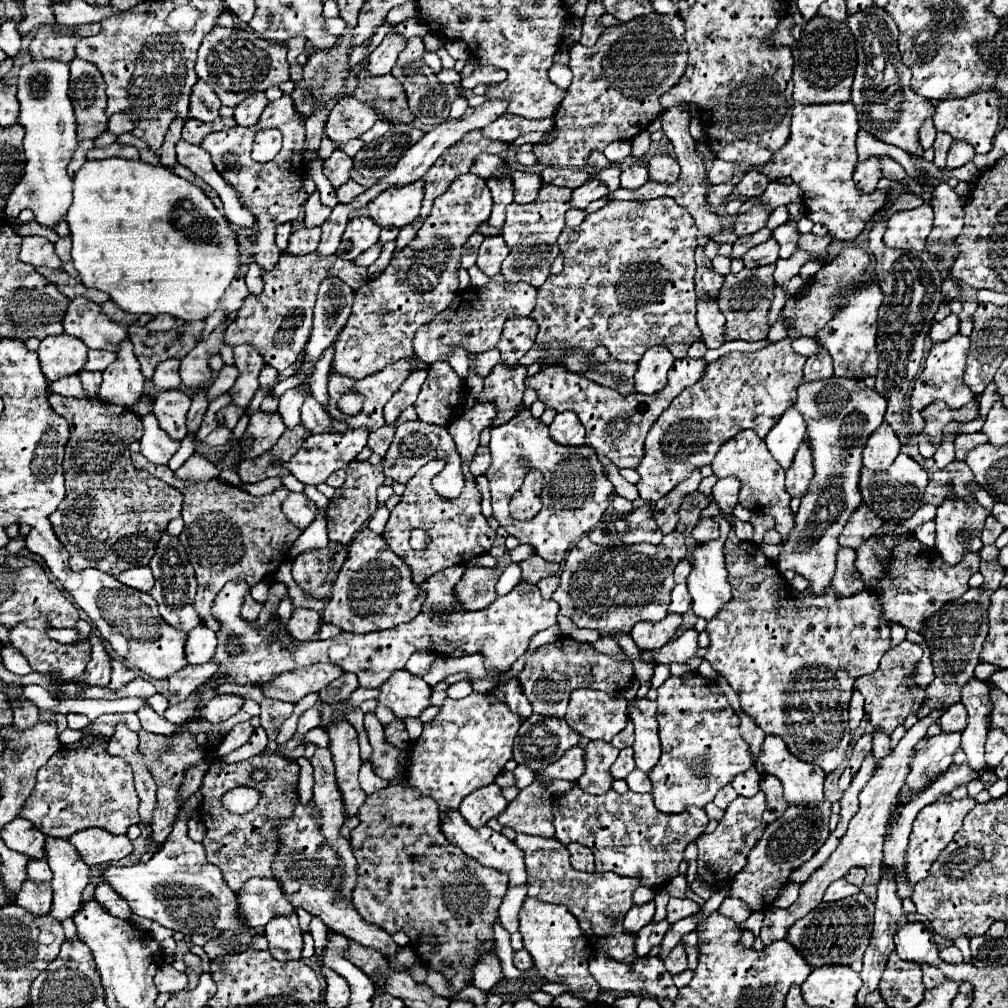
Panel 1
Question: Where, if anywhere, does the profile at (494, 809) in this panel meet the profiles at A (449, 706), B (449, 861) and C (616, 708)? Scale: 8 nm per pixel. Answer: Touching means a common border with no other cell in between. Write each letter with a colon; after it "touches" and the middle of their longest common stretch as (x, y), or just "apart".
A: touches (472, 791)
B: apart
C: apart

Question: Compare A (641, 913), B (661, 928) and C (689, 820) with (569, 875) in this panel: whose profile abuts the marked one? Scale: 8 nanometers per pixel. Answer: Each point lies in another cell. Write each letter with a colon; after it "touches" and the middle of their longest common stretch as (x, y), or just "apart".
A: touches (624, 919)
B: touches (635, 946)
C: touches (621, 875)

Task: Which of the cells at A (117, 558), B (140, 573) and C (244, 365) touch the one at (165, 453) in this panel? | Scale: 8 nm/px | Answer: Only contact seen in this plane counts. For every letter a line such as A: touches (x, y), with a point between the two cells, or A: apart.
A: touches (142, 427)
B: apart
C: apart

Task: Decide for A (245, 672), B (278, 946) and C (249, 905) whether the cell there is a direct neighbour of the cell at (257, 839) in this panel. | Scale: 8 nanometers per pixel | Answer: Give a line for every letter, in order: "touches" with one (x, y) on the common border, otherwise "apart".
A: apart
B: apart
C: touches (252, 877)

